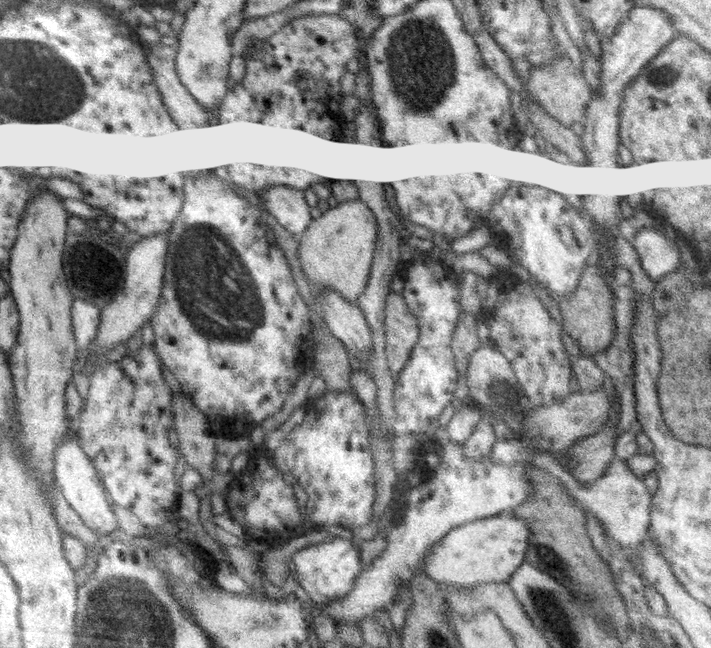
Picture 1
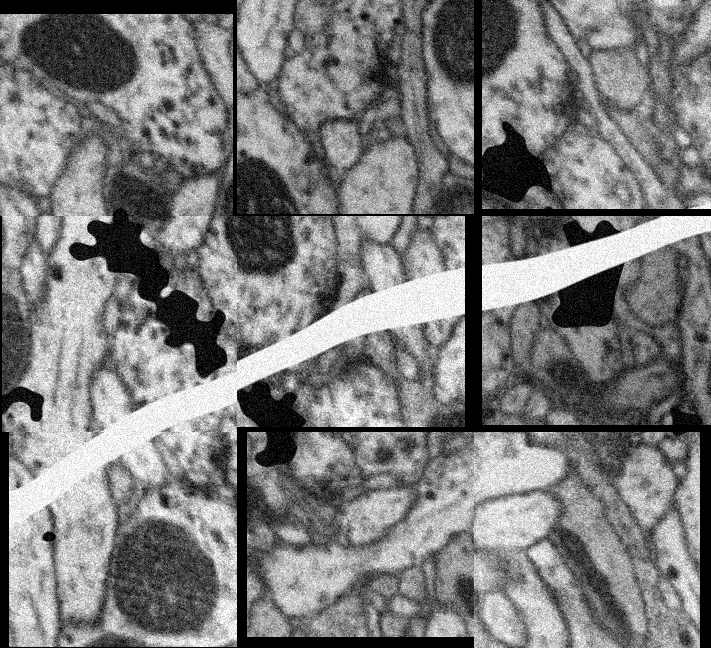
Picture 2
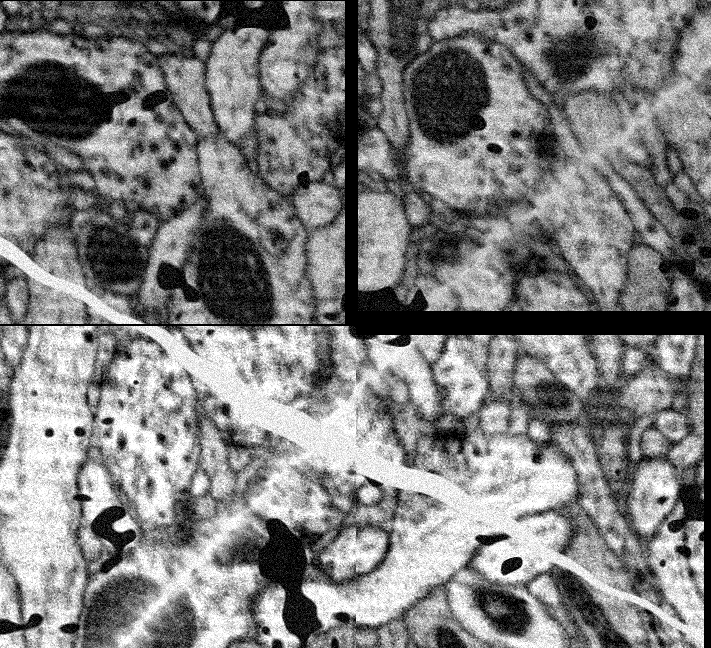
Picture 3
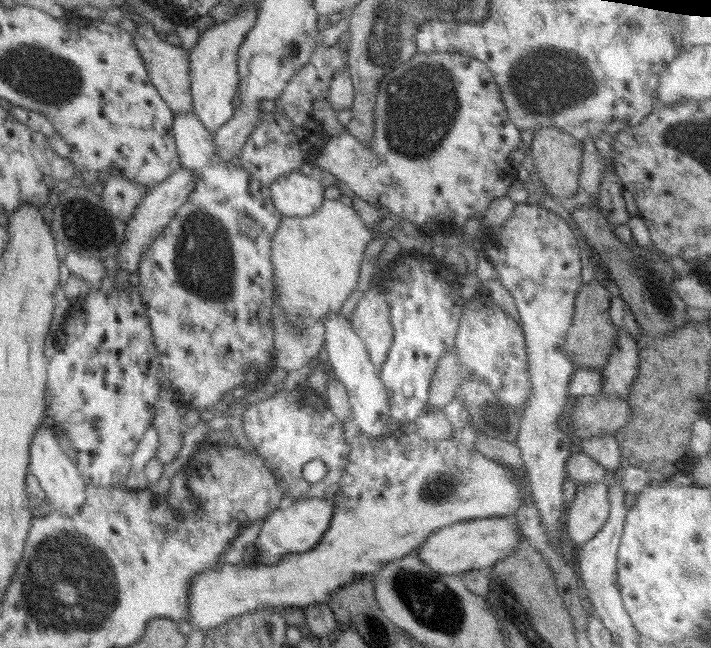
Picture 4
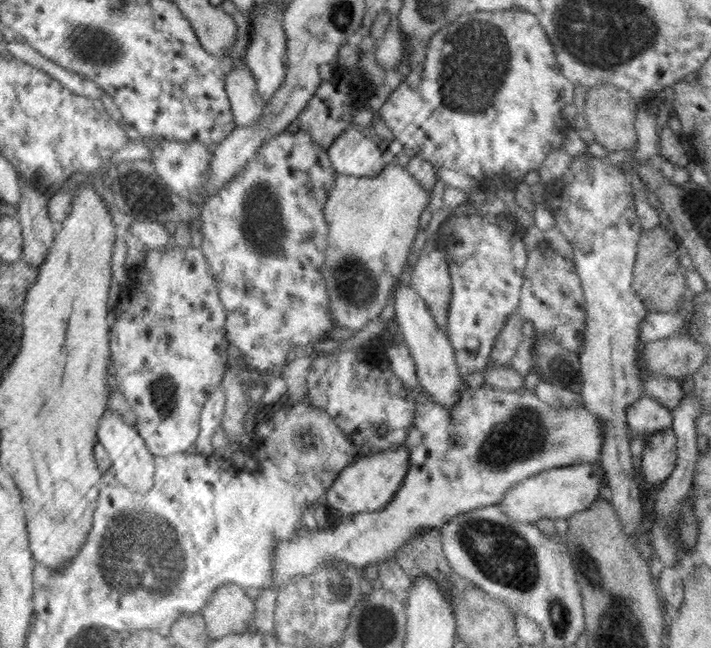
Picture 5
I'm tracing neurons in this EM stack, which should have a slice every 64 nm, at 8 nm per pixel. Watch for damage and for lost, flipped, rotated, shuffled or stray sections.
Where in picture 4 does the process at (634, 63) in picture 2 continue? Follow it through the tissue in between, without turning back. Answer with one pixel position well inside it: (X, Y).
(559, 159)

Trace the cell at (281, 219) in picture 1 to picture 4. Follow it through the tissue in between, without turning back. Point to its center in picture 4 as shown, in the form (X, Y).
(297, 195)

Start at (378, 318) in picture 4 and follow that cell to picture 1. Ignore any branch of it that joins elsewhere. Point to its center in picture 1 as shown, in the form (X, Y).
(401, 330)

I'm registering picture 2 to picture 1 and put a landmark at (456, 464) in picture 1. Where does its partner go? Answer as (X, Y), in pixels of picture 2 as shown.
(486, 444)

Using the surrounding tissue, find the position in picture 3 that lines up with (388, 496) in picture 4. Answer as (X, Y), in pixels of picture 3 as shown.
(444, 511)

